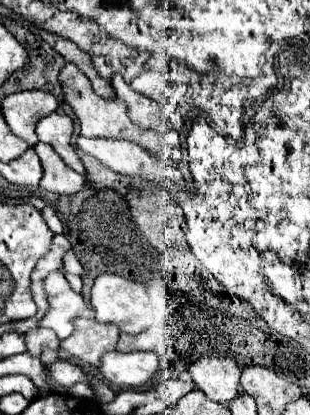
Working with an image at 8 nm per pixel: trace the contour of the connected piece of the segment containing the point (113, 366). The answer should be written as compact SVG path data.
M109 351L101 357L101 375L123 389L145 385L159 369L159 357L153 351L119 353Z

